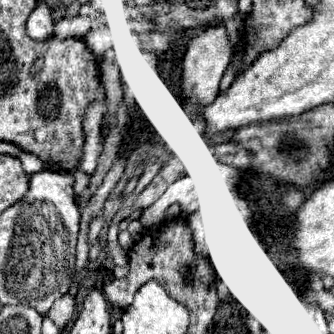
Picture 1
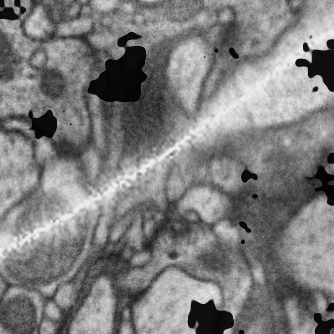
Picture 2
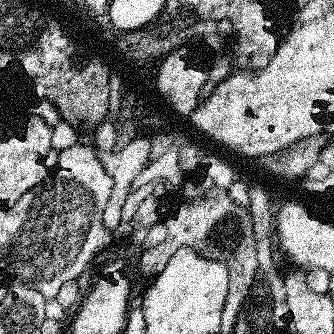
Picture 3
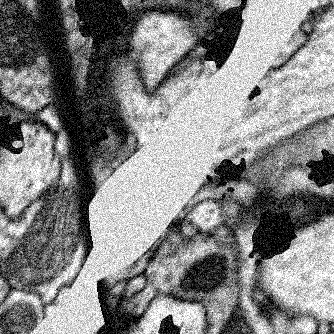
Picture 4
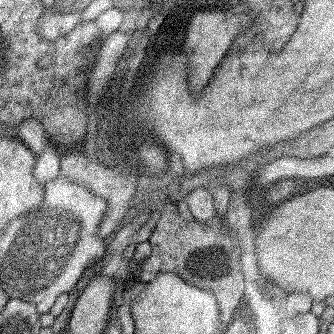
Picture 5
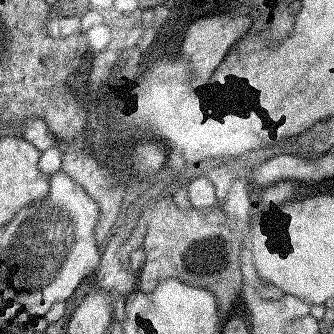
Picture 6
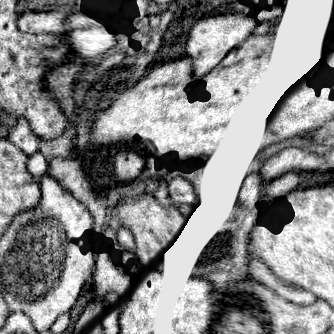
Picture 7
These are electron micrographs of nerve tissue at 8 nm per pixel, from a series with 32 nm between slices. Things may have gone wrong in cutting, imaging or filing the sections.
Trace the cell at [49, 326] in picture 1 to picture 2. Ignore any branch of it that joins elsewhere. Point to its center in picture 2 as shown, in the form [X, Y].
[52, 311]

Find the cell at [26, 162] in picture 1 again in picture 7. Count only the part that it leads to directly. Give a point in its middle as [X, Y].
[37, 166]

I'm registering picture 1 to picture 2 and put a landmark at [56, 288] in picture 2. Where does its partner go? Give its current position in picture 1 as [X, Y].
[50, 306]

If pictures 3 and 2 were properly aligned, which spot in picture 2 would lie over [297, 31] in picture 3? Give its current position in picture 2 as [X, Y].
[300, 16]

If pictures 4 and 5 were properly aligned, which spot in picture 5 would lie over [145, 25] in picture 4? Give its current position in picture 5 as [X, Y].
[193, 28]

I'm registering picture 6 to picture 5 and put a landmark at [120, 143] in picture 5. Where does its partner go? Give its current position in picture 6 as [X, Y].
[119, 138]

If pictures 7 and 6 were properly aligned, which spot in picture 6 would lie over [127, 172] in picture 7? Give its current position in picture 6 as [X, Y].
[146, 170]

